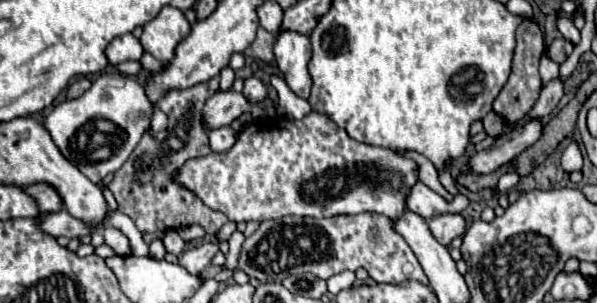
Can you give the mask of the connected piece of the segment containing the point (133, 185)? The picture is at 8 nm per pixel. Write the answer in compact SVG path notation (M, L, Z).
M219 80L207 82L209 94L177 94L177 90L167 92L157 106L169 116L169 126L165 132L147 132L137 148L131 152L129 160L115 172L109 190L113 192L119 210L127 214L141 232L155 232L155 230L177 230L181 226L199 224L205 228L207 234L215 234L225 222L227 216L223 212L211 210L203 204L203 200L175 182L179 168L199 156L207 156L213 150L209 148L207 128L201 120L201 108L209 96L219 90Z

